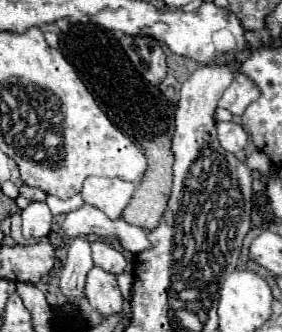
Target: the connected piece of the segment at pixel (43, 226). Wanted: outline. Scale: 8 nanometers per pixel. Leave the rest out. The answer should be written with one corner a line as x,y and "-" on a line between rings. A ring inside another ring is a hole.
31,203
27,209
21,211
23,217
23,237
29,241
39,241
49,235
53,215
47,203

